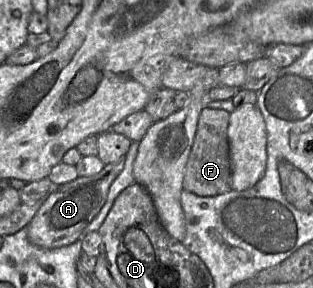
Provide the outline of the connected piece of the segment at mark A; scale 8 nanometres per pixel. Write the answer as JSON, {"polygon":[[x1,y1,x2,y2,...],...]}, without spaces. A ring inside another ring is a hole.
{"polygon":[[124,161,107,164,103,169,91,176,78,176,76,179,61,185,55,185,48,193,44,203,39,208,29,225,27,226,28,239,37,247,55,249,68,246,80,240,89,223,96,217,104,205,109,188,124,168]]}

